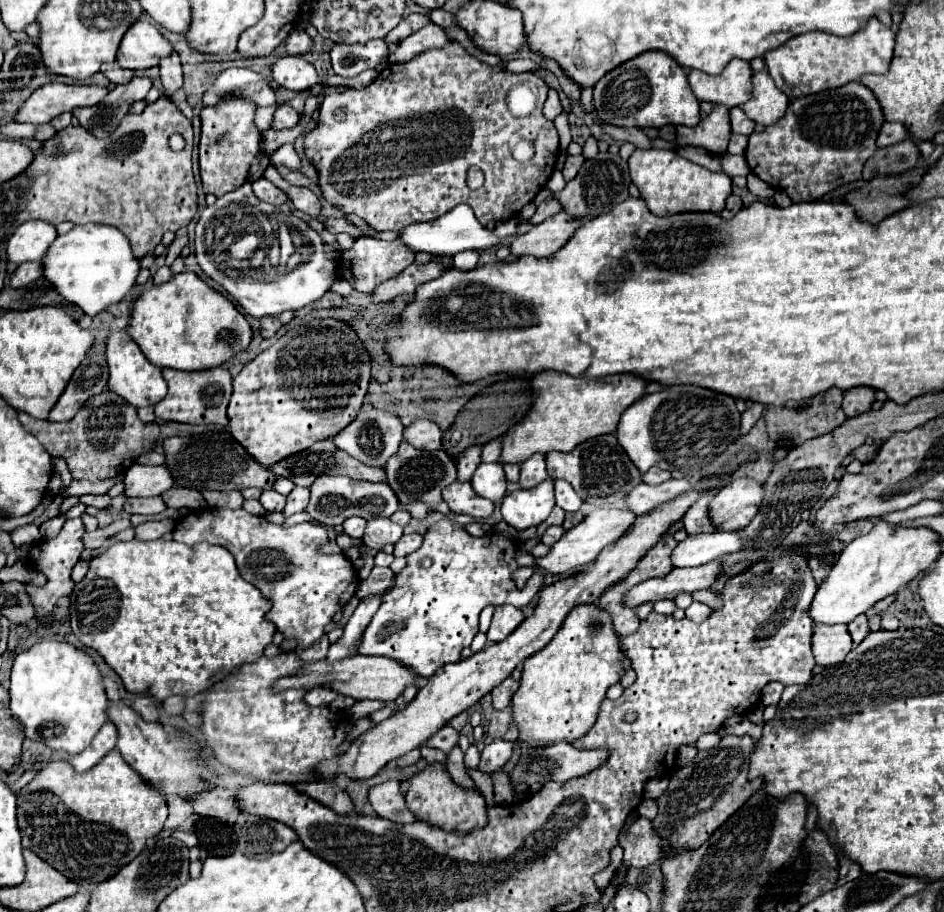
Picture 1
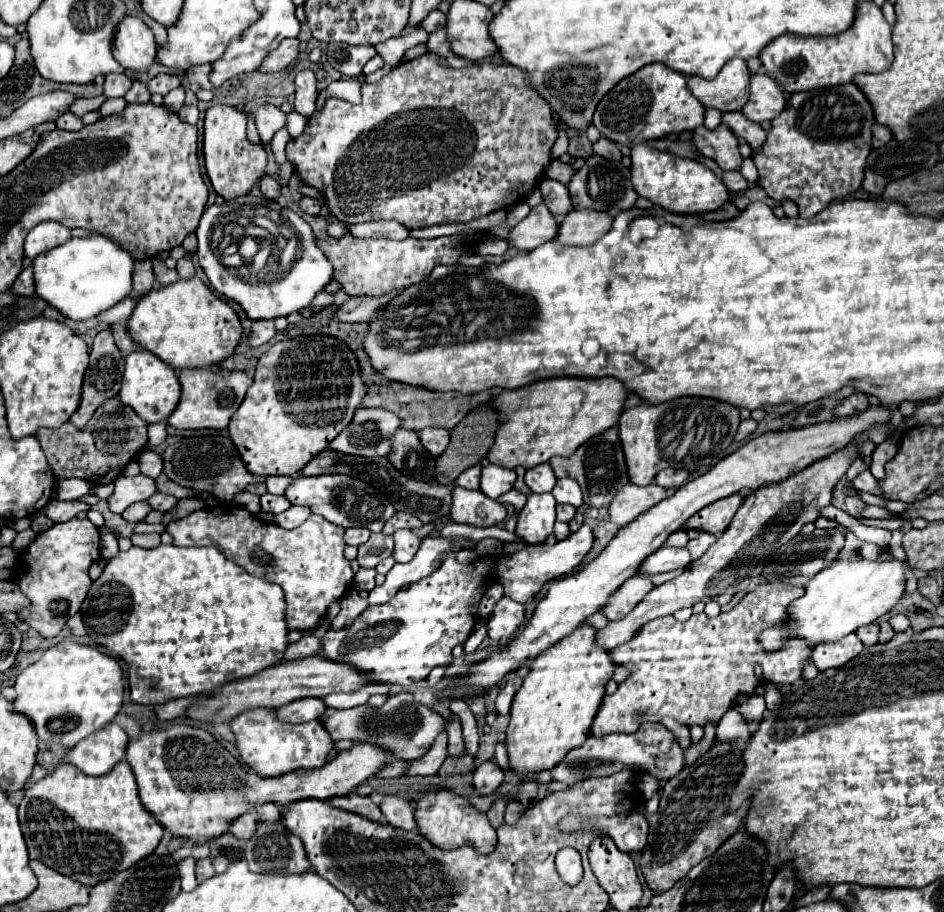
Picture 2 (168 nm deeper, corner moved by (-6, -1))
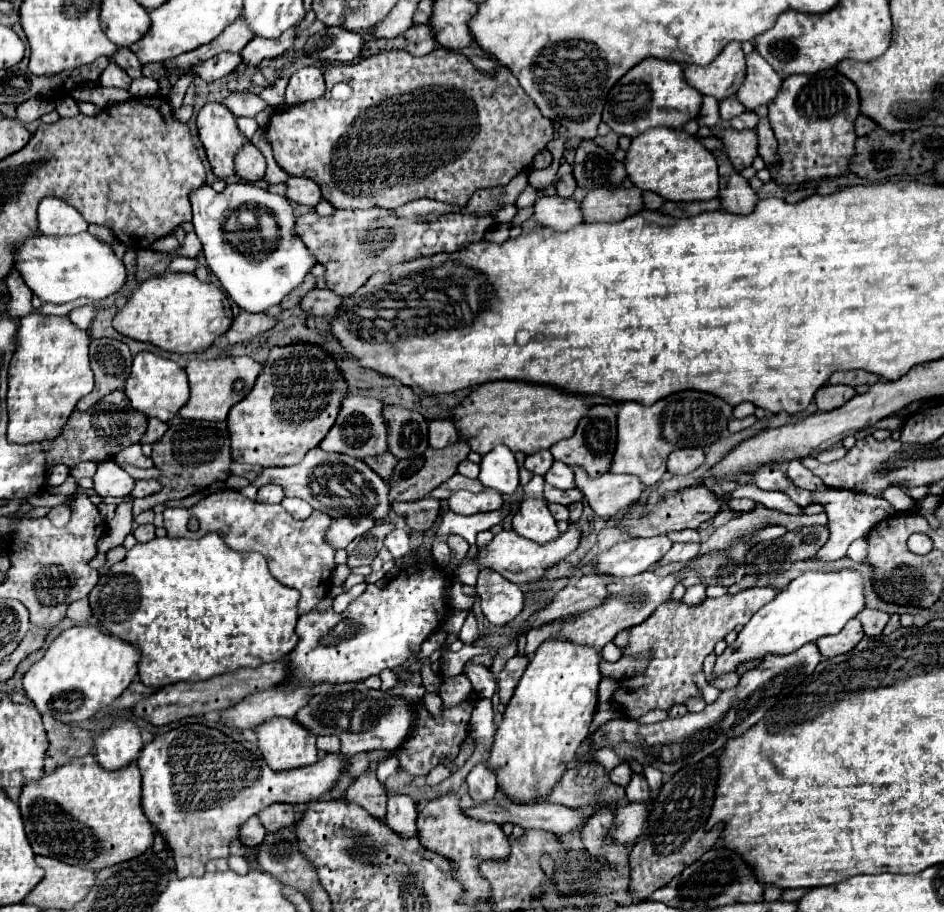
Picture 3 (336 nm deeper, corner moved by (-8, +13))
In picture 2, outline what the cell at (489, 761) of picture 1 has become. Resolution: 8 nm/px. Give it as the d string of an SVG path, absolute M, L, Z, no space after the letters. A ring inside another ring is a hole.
M487 760L473 772L473 788L479 796L493 794L501 782L503 782L503 770L493 760Z

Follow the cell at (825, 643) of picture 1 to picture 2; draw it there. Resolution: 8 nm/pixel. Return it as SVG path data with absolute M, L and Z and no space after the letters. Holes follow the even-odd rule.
M849 634L833 644L817 644L817 648L813 648L811 658L819 670L827 670L827 668L843 666L845 662L855 658L861 650L863 650L863 642L857 638L857 634Z

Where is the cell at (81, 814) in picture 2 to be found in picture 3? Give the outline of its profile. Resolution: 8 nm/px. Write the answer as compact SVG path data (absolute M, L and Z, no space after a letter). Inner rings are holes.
M89 754L83 758L73 758L69 764L57 766L41 780L27 784L21 792L19 806L25 834L33 852L57 858L79 868L99 872L107 866L135 858L153 846L155 828L141 810L141 774L135 762L119 770L105 770Z

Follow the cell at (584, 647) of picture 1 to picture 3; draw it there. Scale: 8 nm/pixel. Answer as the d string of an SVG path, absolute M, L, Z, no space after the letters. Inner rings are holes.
M559 636L549 638L539 646L539 650L531 656L525 674L521 676L513 698L507 704L503 720L495 734L495 744L491 748L491 756L487 766L495 770L499 788L507 798L527 804L531 798L545 796L551 792L553 784L563 776L567 764L575 760L577 748L587 738L595 708L597 708L597 686L601 682L601 652L591 646L575 646L575 642L561 640Z

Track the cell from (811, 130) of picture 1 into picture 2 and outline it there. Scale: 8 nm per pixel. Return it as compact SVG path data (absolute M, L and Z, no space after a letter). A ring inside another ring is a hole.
M853 82L839 84L835 88L791 94L787 108L773 120L773 128L767 134L765 146L753 154L753 162L759 170L757 184L777 202L793 200L799 206L801 218L811 218L829 206L831 200L841 200L853 194L861 186L865 160L871 152L871 126L875 124L871 104L867 102L865 94L853 86Z

